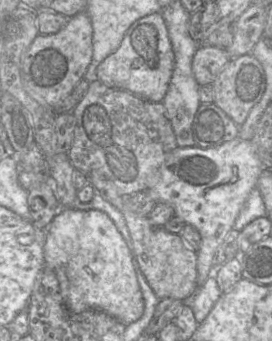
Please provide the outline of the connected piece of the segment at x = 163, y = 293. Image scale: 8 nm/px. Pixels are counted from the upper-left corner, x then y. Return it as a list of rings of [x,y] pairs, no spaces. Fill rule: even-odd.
[[[90,172],[89,184],[104,200],[117,208],[124,216],[131,235],[134,250],[141,271],[148,284],[159,299],[172,298],[185,301],[197,292],[197,253],[176,234],[167,232],[163,227],[153,226],[147,217],[139,216],[127,206],[127,198],[122,197],[115,185],[99,175]]]

